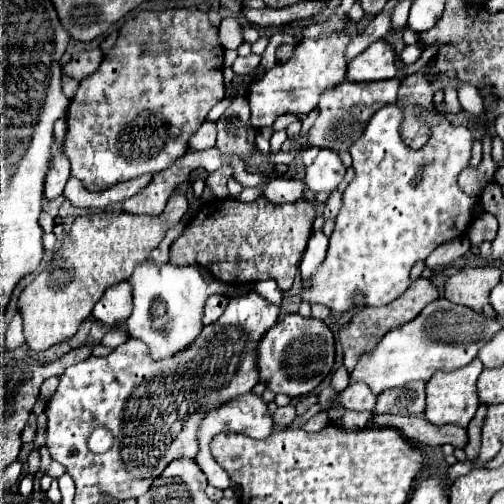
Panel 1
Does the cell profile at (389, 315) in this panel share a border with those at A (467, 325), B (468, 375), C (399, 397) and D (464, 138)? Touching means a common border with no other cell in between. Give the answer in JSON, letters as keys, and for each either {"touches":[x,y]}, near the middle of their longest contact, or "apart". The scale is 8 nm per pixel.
{"A":{"touches":[390,330]},"B":"apart","C":"apart","D":{"touches":[391,301]}}

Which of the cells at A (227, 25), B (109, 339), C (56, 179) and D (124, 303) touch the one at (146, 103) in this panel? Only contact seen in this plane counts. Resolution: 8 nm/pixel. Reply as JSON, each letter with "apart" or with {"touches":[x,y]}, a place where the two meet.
{"A":{"touches":[219,39]},"B":"apart","C":{"touches":[70,164]},"D":"apart"}

